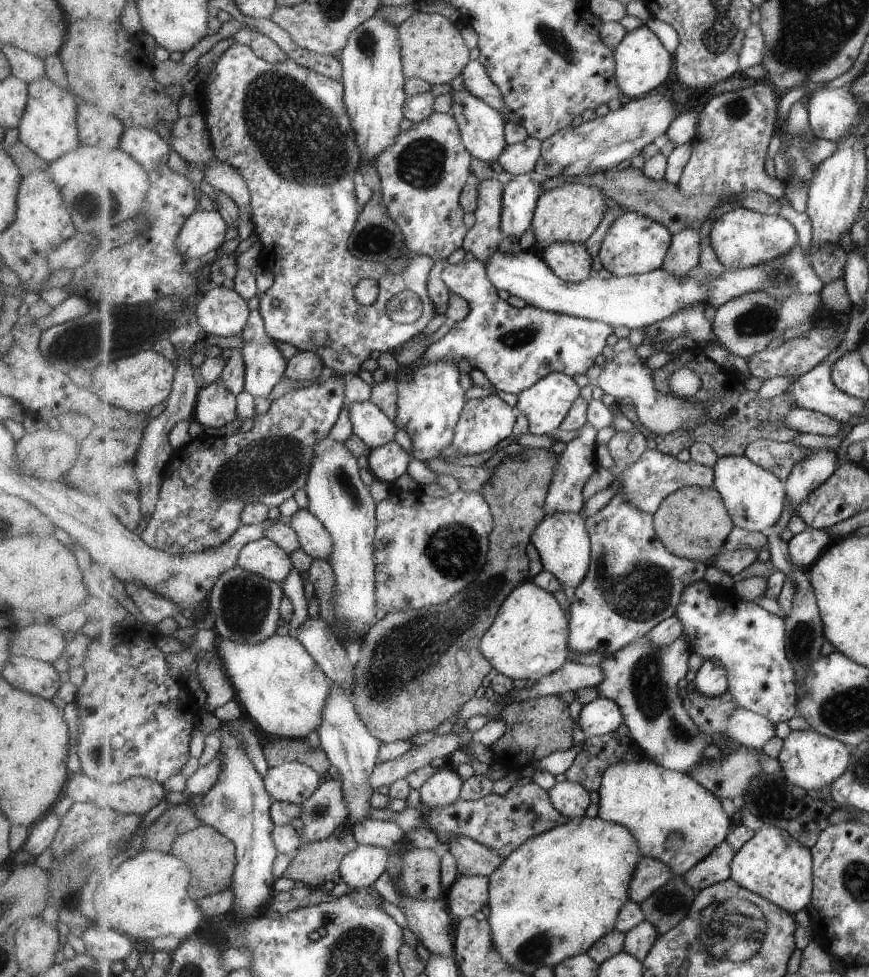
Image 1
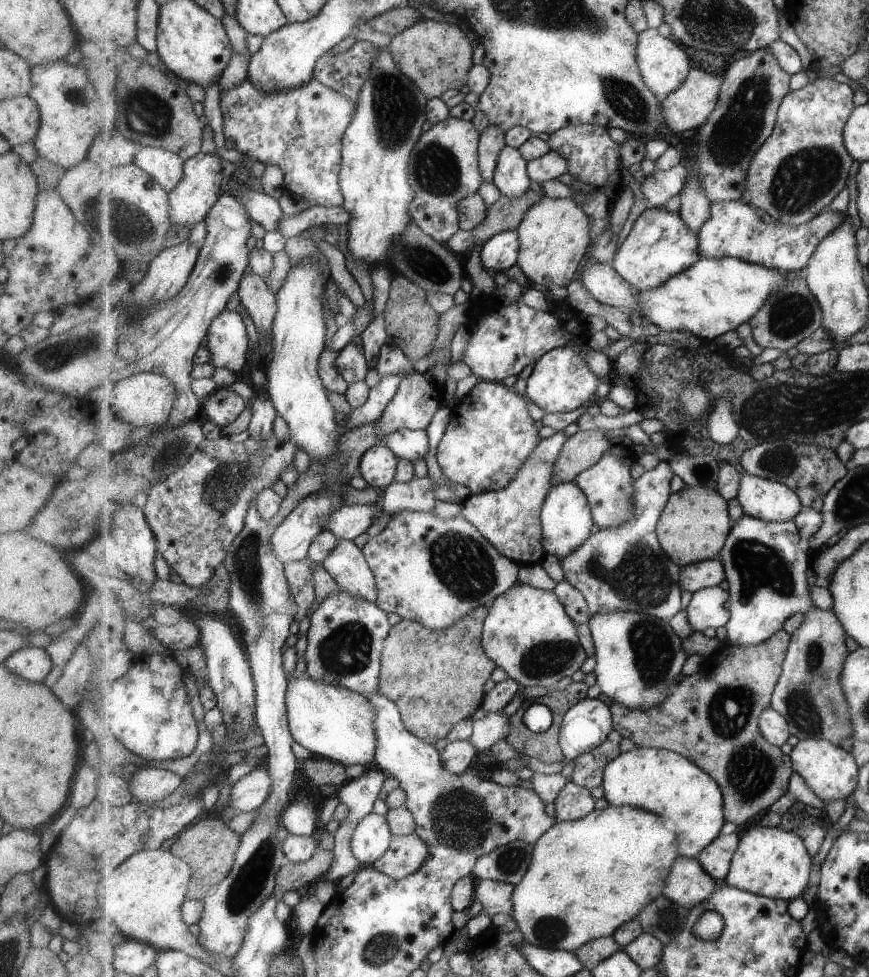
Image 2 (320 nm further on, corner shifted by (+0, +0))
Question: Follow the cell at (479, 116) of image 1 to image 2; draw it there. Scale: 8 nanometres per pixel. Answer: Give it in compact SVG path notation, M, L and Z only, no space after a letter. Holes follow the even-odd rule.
M505 145L500 152L493 180L501 195L507 195L512 199L521 198L530 191L531 181L528 162L521 151Z

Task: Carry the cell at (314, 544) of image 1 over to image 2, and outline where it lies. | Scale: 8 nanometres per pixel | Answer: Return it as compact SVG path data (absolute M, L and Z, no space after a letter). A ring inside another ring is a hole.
M341 539L336 550L322 563L322 566L342 586L343 591L372 603L378 602L375 573L355 542Z

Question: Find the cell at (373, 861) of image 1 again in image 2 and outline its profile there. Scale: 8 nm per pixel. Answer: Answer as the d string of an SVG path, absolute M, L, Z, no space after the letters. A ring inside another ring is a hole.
M370 812L356 826L352 838L354 855L364 866L371 866L387 852L393 837L388 818Z

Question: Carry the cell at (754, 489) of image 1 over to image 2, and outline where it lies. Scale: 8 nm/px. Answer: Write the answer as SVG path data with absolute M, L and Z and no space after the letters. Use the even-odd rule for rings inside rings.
M745 471L737 499L744 513L766 521L793 521L804 509L801 497L790 486Z

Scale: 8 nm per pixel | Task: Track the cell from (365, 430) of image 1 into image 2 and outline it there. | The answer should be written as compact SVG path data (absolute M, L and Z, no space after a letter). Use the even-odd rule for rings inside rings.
M403 429L389 434L384 443L400 459L409 459L414 463L417 460L426 460L430 451L430 438L428 430L425 429Z

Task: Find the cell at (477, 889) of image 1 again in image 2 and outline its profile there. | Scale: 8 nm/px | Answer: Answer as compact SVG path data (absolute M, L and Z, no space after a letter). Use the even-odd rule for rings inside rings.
M480 879L476 886L475 902L480 902L483 906L482 912L490 917L499 913L507 913L513 917L515 892L516 885L513 883Z

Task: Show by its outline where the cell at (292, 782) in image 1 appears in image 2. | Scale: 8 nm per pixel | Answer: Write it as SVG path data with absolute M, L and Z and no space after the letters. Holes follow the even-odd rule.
M264 765L255 767L232 786L229 804L241 812L255 811L267 800L271 785L270 770Z

